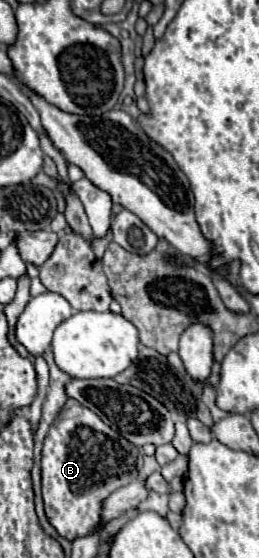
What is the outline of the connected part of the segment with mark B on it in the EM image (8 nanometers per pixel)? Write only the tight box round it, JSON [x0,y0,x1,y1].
[42,401,144,541]

